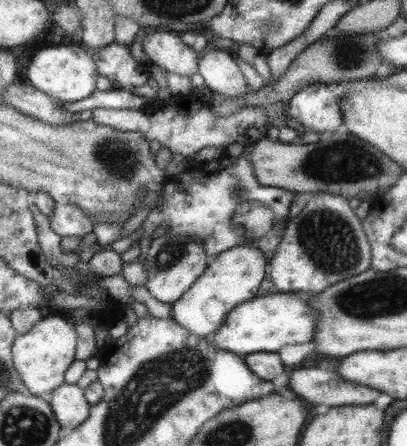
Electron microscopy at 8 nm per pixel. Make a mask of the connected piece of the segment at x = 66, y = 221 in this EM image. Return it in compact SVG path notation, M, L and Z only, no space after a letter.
M61 202L55 205L55 211L50 218L53 232L62 237L83 237L90 231L95 231L91 217L75 204L63 205Z

